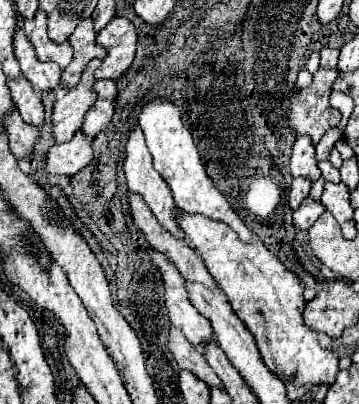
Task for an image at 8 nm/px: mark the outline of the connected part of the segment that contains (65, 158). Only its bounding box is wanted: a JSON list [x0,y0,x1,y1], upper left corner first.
[44,131,92,175]

